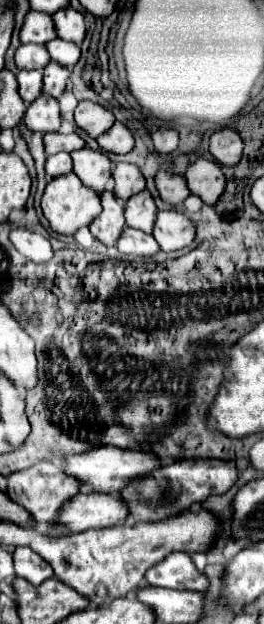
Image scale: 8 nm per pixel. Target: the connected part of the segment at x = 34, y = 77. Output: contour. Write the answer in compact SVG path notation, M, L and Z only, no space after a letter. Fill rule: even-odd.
M19 70L17 72L17 82L19 82L19 94L21 98L29 104L33 102L39 94L41 94L41 88L43 88L43 82L41 82L41 70Z

